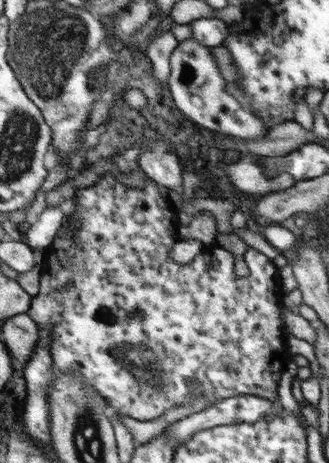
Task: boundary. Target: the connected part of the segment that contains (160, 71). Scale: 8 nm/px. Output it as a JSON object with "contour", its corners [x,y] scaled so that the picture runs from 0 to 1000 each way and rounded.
{"contour":[[[526,60],[492,67],[474,76],[441,112],[444,123],[465,140],[465,168],[480,175],[480,184],[492,184],[511,171],[520,158],[517,123],[529,104],[541,99],[547,86],[526,71]]]}

